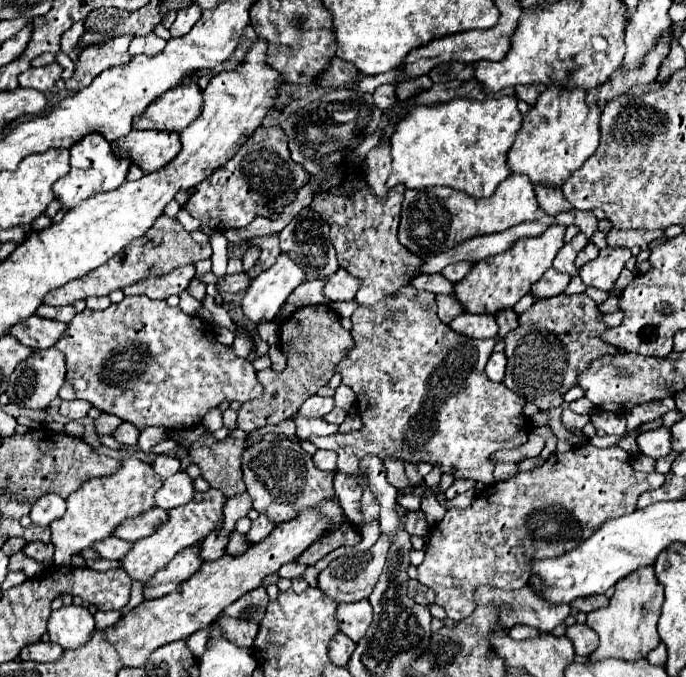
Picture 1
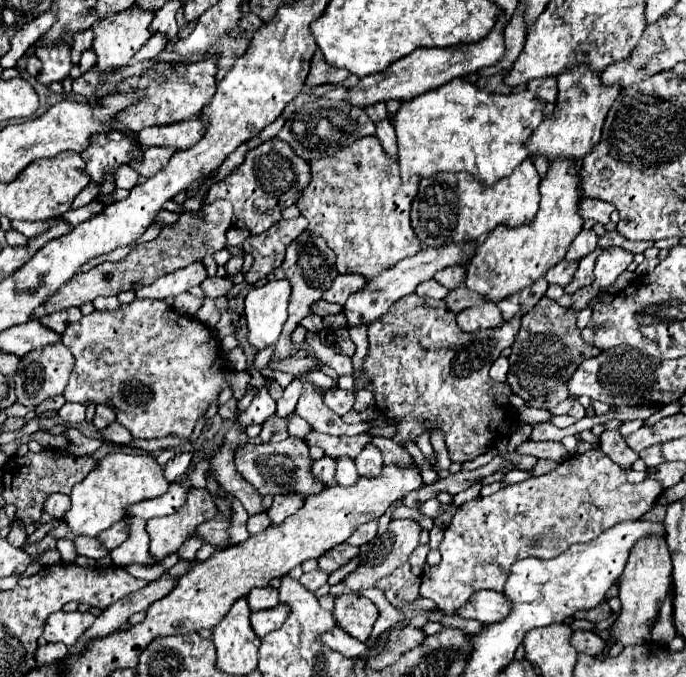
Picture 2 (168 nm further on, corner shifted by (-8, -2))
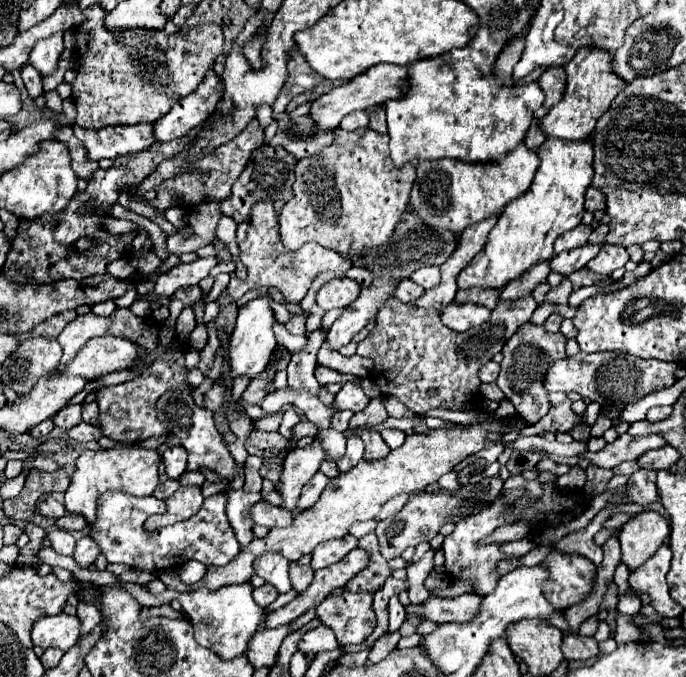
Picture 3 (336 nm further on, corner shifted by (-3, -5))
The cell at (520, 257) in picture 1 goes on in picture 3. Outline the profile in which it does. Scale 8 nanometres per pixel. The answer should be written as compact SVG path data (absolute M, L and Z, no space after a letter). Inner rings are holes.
M546 140L538 148L538 158L540 158L540 168L536 170L532 188L520 200L512 200L508 208L498 216L496 226L488 234L488 242L482 248L482 252L458 274L458 288L466 290L472 286L478 288L504 288L508 282L520 278L524 270L538 262L548 262L554 258L554 240L562 236L564 232L574 230L584 216L584 192L592 182L592 142L583 141L564 141L564 140Z

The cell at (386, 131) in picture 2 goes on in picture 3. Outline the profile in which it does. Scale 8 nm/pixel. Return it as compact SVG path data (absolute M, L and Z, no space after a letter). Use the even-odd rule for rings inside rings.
M382 108L370 114L370 128L376 130L378 134L386 134L386 114Z

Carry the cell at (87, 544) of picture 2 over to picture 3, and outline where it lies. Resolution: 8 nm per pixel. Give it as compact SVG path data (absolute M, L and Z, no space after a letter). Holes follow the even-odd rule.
M52 530L48 534L50 542L52 542L52 548L58 552L58 554L64 554L64 556L74 556L74 548L76 548L76 540L70 532L66 530Z

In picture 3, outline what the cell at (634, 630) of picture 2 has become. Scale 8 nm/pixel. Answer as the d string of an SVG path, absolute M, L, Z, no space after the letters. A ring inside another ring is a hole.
M640 512L630 518L620 530L620 546L622 546L622 562L630 572L638 570L648 558L652 558L658 548L670 536L670 524L658 512Z

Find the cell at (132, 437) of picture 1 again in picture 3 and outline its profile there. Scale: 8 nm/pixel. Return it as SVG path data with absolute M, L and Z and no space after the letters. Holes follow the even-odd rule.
M80 422L76 428L68 430L68 438L76 440L76 442L96 442L102 436L104 434L102 434L100 426L92 426L92 424L86 424L86 422Z

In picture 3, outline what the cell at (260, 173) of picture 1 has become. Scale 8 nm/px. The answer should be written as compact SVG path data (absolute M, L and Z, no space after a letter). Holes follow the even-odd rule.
M260 146L252 152L252 158L248 160L244 172L238 176L234 186L232 186L232 194L222 200L222 210L226 216L230 216L236 224L242 224L244 220L250 218L252 214L252 206L260 200L284 200L288 202L294 194L292 194L292 184L294 184L294 166L296 166L296 158L290 152L284 152L284 148L276 146Z

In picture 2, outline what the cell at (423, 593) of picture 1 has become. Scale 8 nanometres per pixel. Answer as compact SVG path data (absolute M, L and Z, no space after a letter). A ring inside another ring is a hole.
M403 563L391 575L379 579L375 587L381 589L389 603L399 609L401 601L413 601L419 597L419 585L421 579L411 573L411 565Z

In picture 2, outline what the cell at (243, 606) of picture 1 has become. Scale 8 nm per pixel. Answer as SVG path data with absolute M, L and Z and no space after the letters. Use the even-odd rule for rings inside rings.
M255 587L251 589L251 593L247 595L247 601L251 605L253 611L261 611L261 609L271 609L279 603L279 591L273 587Z

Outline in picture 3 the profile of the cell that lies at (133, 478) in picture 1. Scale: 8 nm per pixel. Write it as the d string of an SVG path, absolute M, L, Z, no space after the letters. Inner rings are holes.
M110 448L110 450L84 450L76 460L76 472L72 474L72 484L66 490L64 506L70 514L80 514L88 524L96 520L96 502L100 494L108 490L120 490L132 496L152 496L158 486L158 462L156 450L142 448Z

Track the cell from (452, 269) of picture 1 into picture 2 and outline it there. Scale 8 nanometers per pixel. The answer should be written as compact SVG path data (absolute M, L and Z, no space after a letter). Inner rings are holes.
M451 265L449 269L441 269L441 273L435 273L433 279L437 279L441 285L445 285L449 291L459 287L465 279L465 269L459 265Z

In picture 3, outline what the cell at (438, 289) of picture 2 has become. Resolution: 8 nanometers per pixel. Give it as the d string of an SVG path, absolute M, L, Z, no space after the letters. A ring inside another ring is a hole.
M410 278L408 280L402 280L400 282L400 288L396 288L396 298L400 298L402 302L416 302L422 296L424 296L424 288L420 288Z

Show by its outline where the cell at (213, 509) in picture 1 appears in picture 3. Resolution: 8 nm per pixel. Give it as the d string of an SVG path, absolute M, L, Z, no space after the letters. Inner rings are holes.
M186 486L186 488L178 488L168 500L168 512L158 516L150 516L144 524L144 528L148 532L152 530L158 530L162 526L168 526L168 524L174 524L174 522L184 522L188 518L192 518L200 508L202 508L202 502L204 502L204 496L200 492L200 486Z

